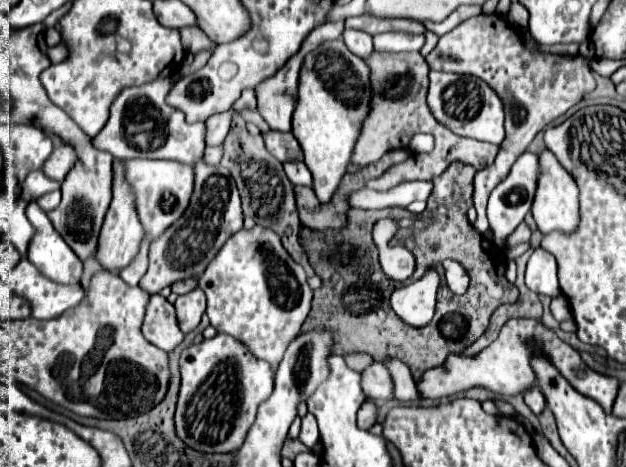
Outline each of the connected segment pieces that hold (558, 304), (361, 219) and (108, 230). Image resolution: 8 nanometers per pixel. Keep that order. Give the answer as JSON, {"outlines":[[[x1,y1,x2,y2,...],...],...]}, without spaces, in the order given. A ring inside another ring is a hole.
{"outlines":[[[560,294,556,298,552,299,550,309,553,316,559,322,563,322,572,318,571,306,563,294]],[[454,162,448,170,434,178,434,190,428,198,428,206,422,214,410,214,406,208,384,208,384,210,348,210,348,224,342,230,310,230,306,226,300,228,300,244,308,254,310,266,322,278,322,286,314,290,312,310,302,326,302,332,310,330,332,330,334,344,330,348,332,354,348,354,348,352,368,352,374,360,382,360,384,356,392,356,402,360,414,380,434,366,440,366,448,354,460,354,468,344,478,340,486,328,492,312,506,302,516,300,516,286,510,284,504,276,506,272,506,254,492,242,488,242,466,218,466,210,472,206,472,180,476,170,472,166],[380,218,424,218,432,224,428,232,414,232,412,228,402,228,396,234,396,242,410,248,416,258,416,272,412,280,418,280,430,266,444,276,444,268,440,266,444,258,458,260,470,276,470,286,466,294,456,296,446,286,442,278,442,286,438,288,438,304,436,314,428,326,414,328,402,322,396,312,392,312,388,304,388,296,398,286,398,282,390,280,380,264,378,250,372,242,372,226]],[[114,160,114,186,112,186,114,198,104,216,104,224,102,224,102,230,98,236,98,248,94,252,94,258,98,260,98,264,108,272,124,270,136,258,136,254,140,250,140,242,144,238,144,230,140,228,136,208,132,208,132,190,128,188,128,184,124,184,122,162,124,160]]]}

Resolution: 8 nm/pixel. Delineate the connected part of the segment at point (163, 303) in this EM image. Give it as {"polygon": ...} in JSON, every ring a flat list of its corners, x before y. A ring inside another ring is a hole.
{"polygon":[[160,294,150,296,142,324,142,334,148,342,162,348,164,352,174,350,184,338,174,316,176,316,174,306,164,296]]}

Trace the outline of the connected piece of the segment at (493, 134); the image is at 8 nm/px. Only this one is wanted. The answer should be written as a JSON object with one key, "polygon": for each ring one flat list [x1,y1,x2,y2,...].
{"polygon":[[430,72,430,88,428,88,428,108,434,118,452,130,458,136,500,144,504,140,504,108,500,98,488,84,476,80,474,76,448,74,448,72]]}

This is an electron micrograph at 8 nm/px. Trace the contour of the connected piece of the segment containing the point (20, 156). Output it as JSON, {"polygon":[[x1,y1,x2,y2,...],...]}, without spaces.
{"polygon":[[12,126,10,142,20,180,24,180,30,170,40,170,52,152,52,140,34,126]]}

